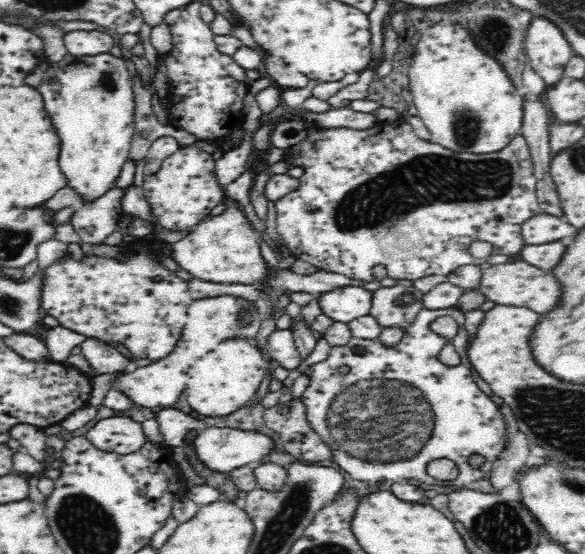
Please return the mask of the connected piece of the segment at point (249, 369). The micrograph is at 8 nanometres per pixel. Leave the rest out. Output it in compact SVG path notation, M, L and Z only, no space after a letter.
M226 338L217 350L207 351L203 360L207 362L207 358L213 362L213 368L199 368L199 372L191 376L191 382L184 392L193 410L205 417L222 417L235 412L254 398L268 366L255 344L251 344L247 338Z

